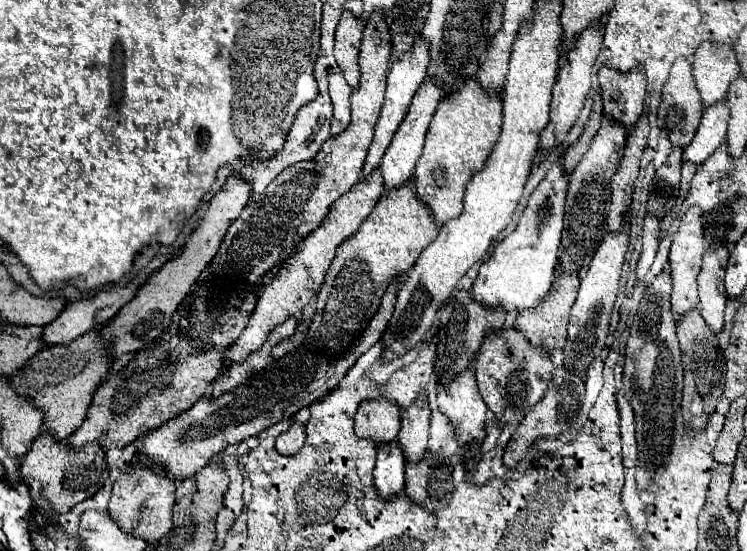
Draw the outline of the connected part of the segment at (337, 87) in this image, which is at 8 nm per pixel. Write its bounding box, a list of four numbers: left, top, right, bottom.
[330,70,352,136]

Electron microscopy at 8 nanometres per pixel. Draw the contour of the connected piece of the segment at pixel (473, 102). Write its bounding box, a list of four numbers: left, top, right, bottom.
[414,76,502,224]

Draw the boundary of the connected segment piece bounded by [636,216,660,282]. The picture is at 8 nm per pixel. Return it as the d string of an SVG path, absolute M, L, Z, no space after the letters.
M646 216L644 218L644 230L642 230L642 256L638 262L638 282L642 282L644 274L650 270L656 250L658 250L658 242L660 242L660 220L656 216Z

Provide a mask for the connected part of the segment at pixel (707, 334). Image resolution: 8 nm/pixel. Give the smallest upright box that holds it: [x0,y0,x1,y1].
[676,312,726,430]

